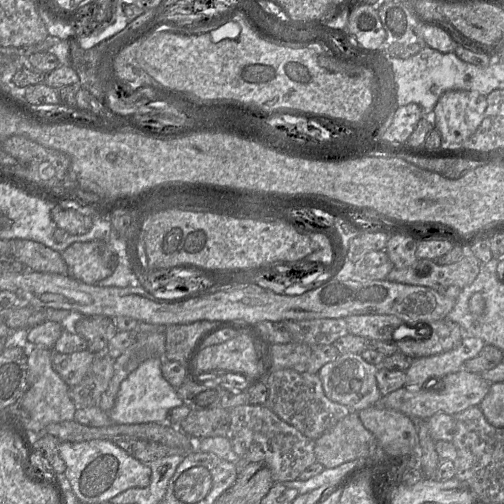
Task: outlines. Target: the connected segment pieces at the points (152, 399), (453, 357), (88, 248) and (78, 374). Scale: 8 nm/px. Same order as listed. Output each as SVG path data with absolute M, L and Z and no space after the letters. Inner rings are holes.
M152 357L140 364L120 384L115 405L108 412L113 423L116 424L143 424L165 423L169 421L170 411L183 404L177 389L163 376L160 357Z
M465 336L457 347L449 351L413 359L405 371L405 387L409 390L420 390L425 388L425 383L429 385L436 380L433 378L464 369L465 362L478 356L485 345L480 338Z
M101 240L75 242L61 253L68 275L86 284L96 285L109 277L118 265L118 256Z
M88 349L71 354L54 352L52 364L65 383L74 387L82 382L96 357Z

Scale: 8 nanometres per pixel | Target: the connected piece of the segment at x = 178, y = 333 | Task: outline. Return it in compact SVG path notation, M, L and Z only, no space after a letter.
M208 320L164 327L166 358L186 366L186 362L202 338L216 327L214 321Z

